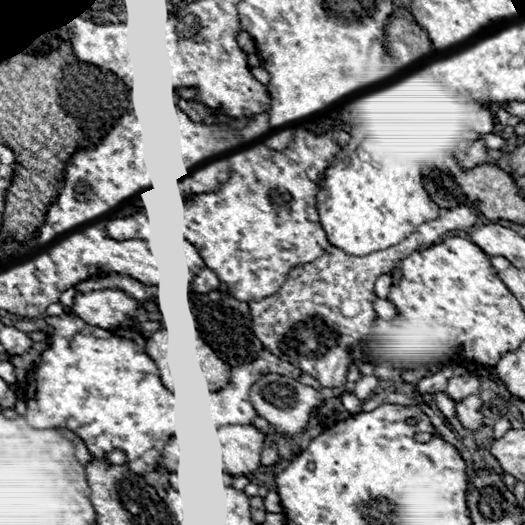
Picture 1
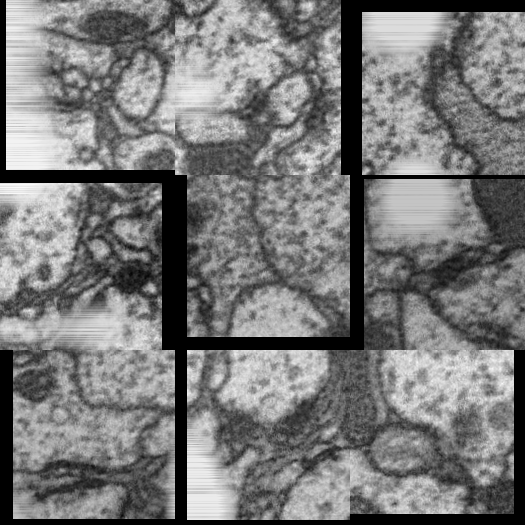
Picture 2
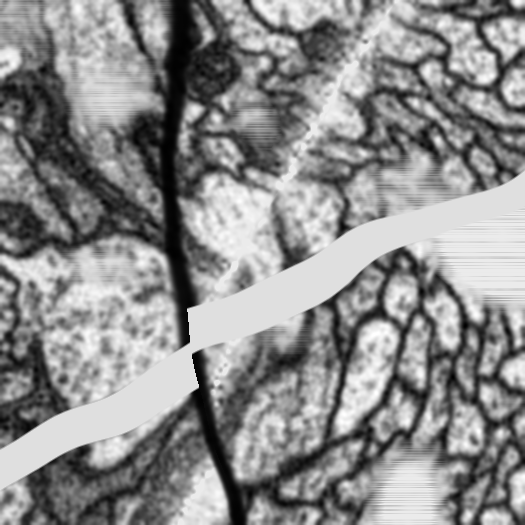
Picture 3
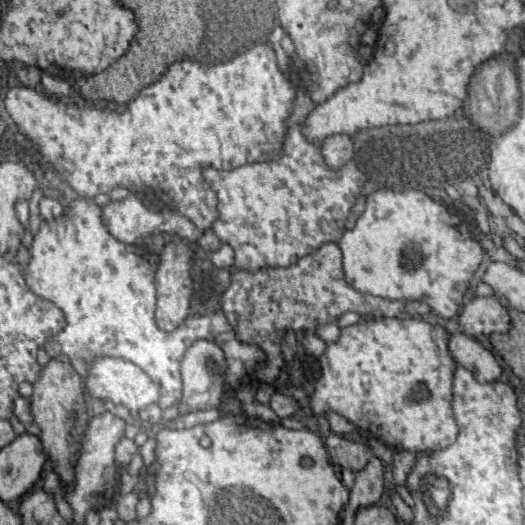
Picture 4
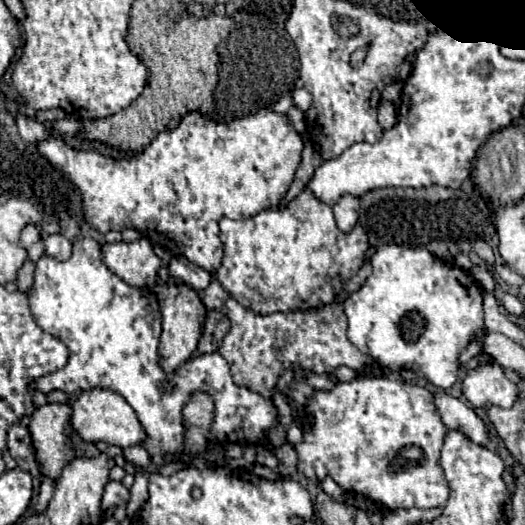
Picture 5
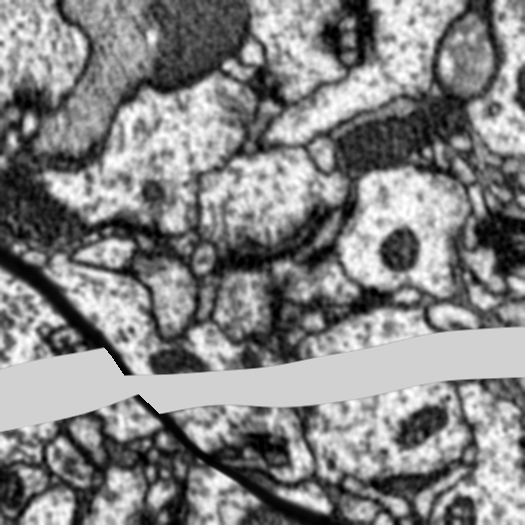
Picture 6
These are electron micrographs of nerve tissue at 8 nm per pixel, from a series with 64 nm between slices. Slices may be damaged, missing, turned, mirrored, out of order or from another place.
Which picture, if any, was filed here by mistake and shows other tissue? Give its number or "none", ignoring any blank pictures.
3

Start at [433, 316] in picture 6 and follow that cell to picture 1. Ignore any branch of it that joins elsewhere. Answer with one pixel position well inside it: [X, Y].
[493, 240]

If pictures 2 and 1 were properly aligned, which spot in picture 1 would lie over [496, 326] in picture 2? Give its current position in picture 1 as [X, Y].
[244, 60]

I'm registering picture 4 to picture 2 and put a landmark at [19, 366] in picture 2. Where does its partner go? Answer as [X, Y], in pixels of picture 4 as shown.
[418, 507]

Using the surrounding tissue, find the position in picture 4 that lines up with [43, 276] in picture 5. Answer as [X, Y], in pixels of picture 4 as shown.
[37, 241]

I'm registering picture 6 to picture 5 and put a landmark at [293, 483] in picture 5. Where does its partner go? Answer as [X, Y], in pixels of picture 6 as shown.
[313, 482]

